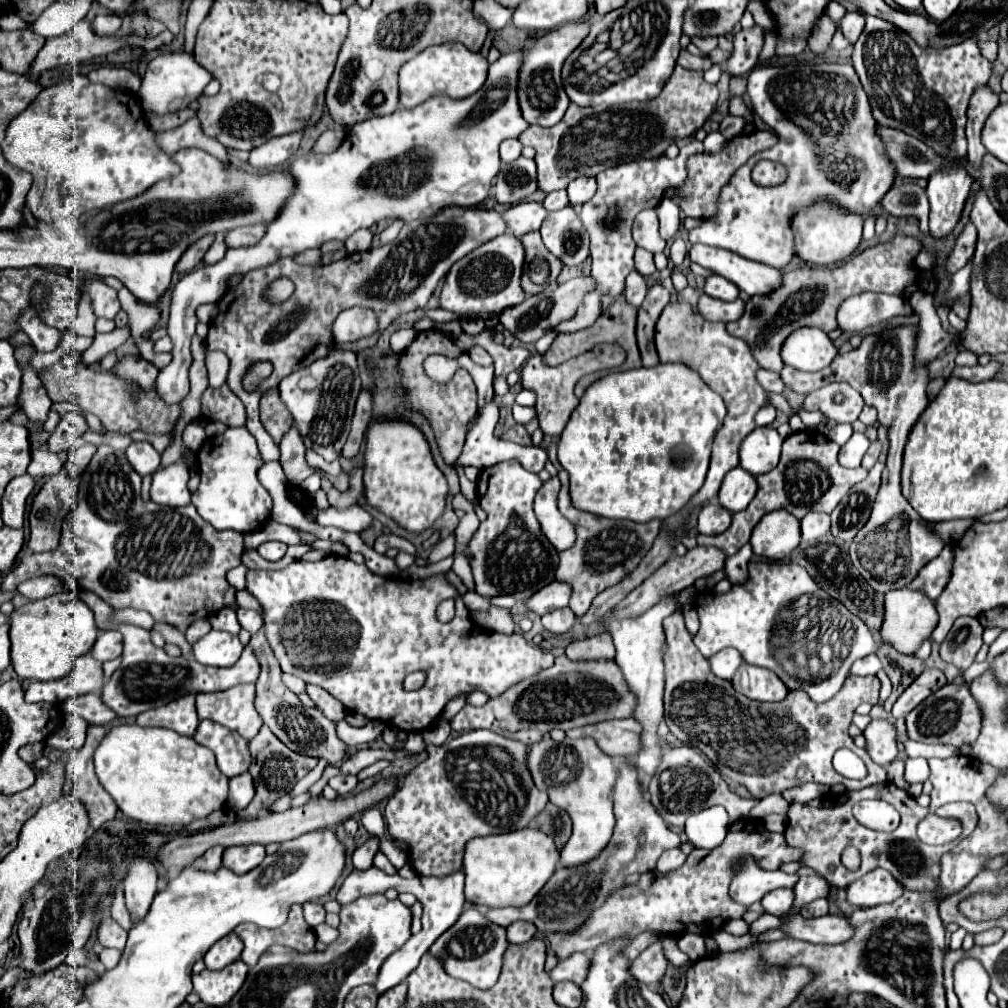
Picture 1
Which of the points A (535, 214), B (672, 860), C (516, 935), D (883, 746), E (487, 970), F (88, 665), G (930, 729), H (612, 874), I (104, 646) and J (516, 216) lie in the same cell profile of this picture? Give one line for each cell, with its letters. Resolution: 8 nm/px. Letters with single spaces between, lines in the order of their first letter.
A J
B
C
D
E
F
G
H
I

